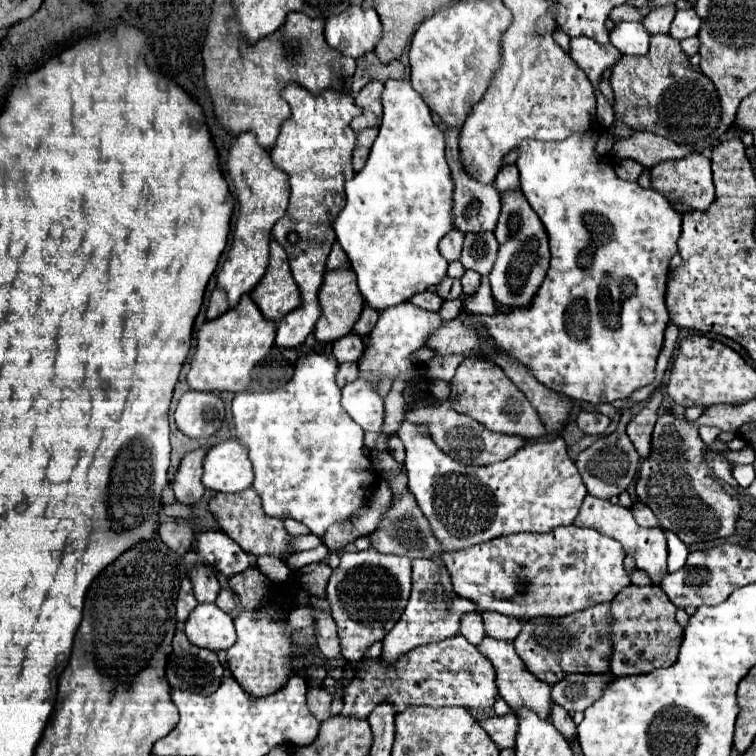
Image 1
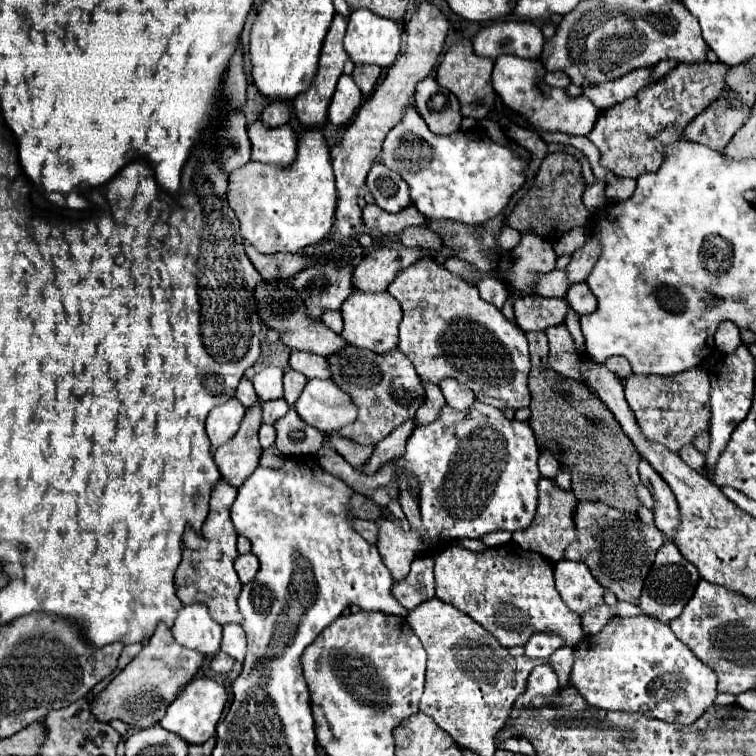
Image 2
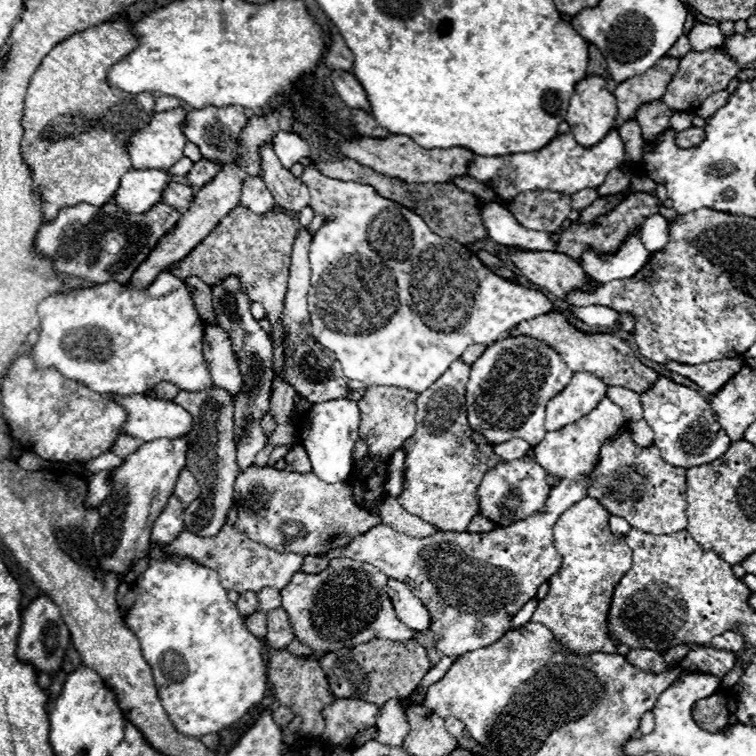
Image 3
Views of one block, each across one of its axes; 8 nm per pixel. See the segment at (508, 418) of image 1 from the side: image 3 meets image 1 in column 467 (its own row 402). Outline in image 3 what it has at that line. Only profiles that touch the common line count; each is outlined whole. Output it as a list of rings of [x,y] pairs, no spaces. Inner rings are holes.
[[[394,386],[366,388],[366,394],[358,402],[358,406],[360,406],[360,438],[366,440],[370,456],[394,454],[404,444],[404,440],[408,440],[416,432],[416,420],[414,420],[416,398],[418,394]]]

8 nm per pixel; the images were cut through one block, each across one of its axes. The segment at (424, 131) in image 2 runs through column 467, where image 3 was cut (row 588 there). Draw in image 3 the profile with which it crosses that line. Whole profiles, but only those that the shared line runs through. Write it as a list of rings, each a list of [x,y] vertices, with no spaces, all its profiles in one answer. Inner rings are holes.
[[[170,556],[166,560],[150,560],[148,568],[131,584],[136,601],[126,611],[124,623],[138,638],[144,660],[152,668],[160,702],[170,722],[186,736],[216,734],[218,730],[240,720],[252,706],[258,706],[266,692],[266,666],[262,660],[264,644],[252,636],[244,624],[244,616],[236,604],[226,598],[218,572],[206,568],[192,558]]]

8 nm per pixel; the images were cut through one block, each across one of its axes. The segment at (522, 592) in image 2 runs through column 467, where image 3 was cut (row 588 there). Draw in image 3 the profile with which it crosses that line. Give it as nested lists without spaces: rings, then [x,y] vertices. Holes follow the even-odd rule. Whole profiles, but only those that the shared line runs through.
[[[589,496],[560,514],[558,524],[554,526],[554,546],[562,554],[562,566],[560,566],[558,574],[554,574],[554,578],[550,578],[550,582],[548,582],[550,592],[544,600],[538,602],[536,612],[532,616],[532,622],[538,622],[538,624],[544,624],[546,628],[550,628],[550,632],[556,638],[560,638],[560,642],[564,646],[568,646],[570,650],[574,650],[576,654],[592,654],[592,652],[614,654],[616,652],[614,640],[606,634],[606,614],[610,608],[610,598],[612,598],[614,586],[618,584],[622,574],[626,574],[626,570],[630,570],[630,566],[632,566],[632,550],[624,538],[616,536],[610,530],[608,518],[610,518],[610,514],[606,512],[606,509]]]

